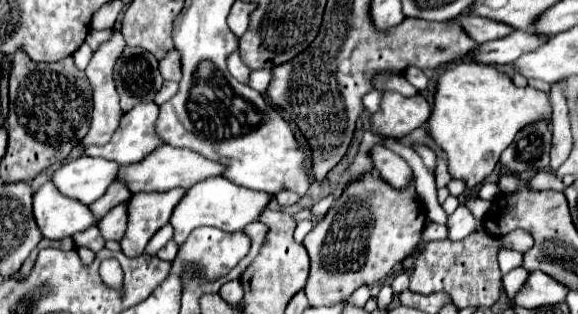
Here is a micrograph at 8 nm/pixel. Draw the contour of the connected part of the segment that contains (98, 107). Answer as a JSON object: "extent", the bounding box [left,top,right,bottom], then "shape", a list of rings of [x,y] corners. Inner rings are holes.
{"extent":[79,31,125,153],"shape":[[[117,31],[117,33],[113,33],[113,37],[107,43],[103,43],[93,53],[91,63],[85,69],[85,73],[91,81],[91,87],[93,87],[93,119],[91,119],[89,133],[83,137],[83,141],[79,145],[81,153],[85,149],[89,149],[91,145],[105,145],[111,139],[111,135],[117,131],[117,125],[123,117],[123,111],[119,107],[119,95],[117,95],[117,89],[115,89],[115,83],[113,83],[113,65],[115,65],[117,57],[123,53],[123,49],[125,49],[125,41],[123,41],[123,35]]]}

